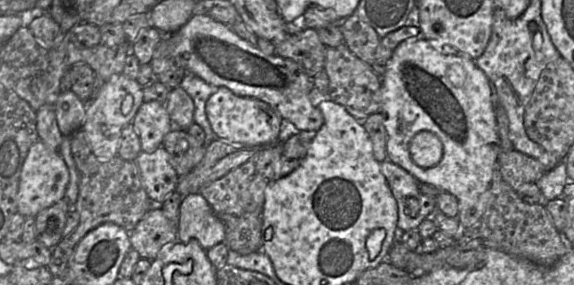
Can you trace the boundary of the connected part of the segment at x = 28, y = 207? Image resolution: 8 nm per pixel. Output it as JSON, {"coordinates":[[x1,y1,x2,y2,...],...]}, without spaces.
{"coordinates":[[38,139,30,146,21,168,17,190,17,212,24,217,35,217,41,210,63,199,68,182,68,169,59,150,48,148]]}

